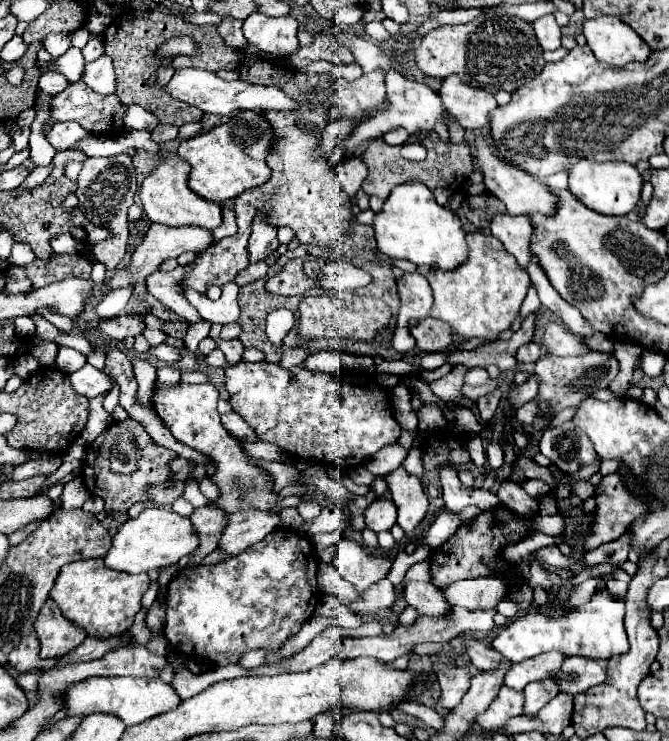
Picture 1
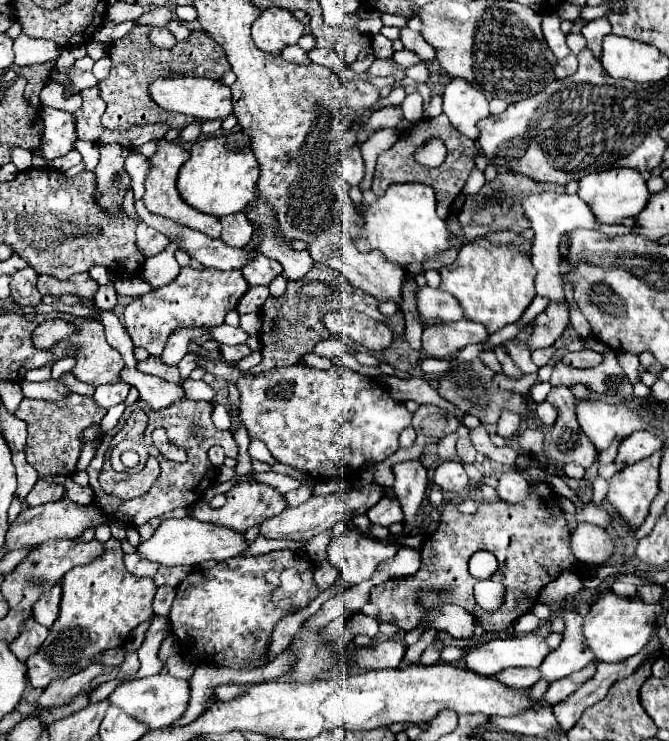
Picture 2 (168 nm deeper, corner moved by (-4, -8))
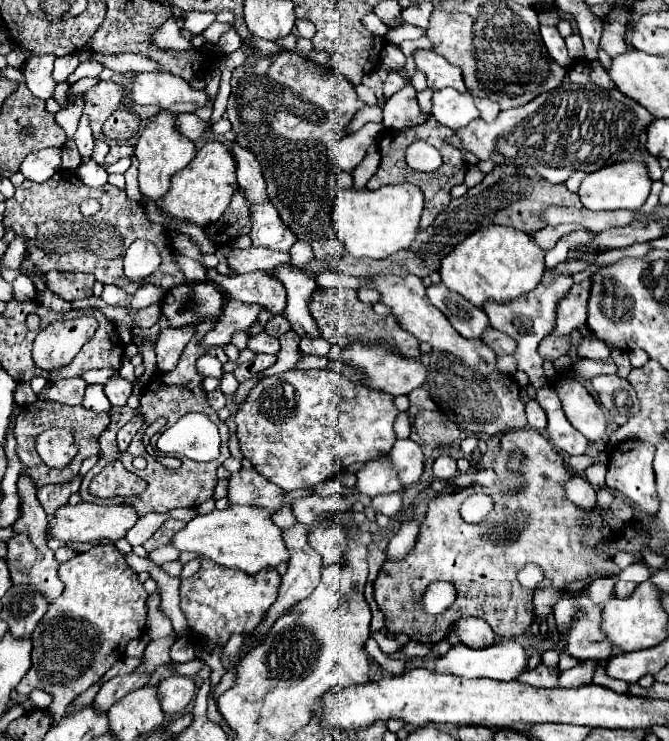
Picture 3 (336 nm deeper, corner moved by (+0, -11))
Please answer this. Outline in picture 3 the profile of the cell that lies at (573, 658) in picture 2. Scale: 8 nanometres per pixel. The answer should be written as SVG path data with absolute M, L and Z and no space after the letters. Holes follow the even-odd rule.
M587 593L579 597L579 609L567 637L567 653L575 659L605 661L613 655L613 643L601 631L601 607Z

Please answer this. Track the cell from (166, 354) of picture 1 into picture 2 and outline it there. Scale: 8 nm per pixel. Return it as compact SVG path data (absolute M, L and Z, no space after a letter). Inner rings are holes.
M195 354L195 364L197 368L205 368L215 378L233 382L241 392L241 420L249 430L249 436L263 440L275 460L289 464L309 474L311 478L344 479L344 471L341 471L343 467L358 474L361 468L369 464L387 460L399 448L401 430L411 426L413 414L409 414L401 402L395 402L389 392L385 392L373 378L361 376L355 370L343 366L333 366L331 370L315 370L305 364L293 364L253 376L227 362L209 360L203 354Z

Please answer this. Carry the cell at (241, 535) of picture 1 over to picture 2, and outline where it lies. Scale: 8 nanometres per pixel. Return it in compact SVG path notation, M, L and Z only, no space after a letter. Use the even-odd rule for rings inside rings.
M367 486L367 488L361 488L361 490L351 490L347 494L311 496L305 504L301 504L297 508L285 508L281 514L261 522L259 524L259 536L273 540L311 540L315 534L331 528L333 522L349 520L355 514L365 514L371 506L375 506L379 502L381 496L383 496L383 492L377 486Z

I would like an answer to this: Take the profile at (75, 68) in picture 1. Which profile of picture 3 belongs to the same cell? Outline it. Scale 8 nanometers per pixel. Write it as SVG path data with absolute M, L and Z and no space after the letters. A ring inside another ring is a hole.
M87 61L87 63L81 63L81 65L75 69L75 73L71 75L69 85L73 85L75 81L79 81L81 77L97 77L101 69L103 69L103 65L101 65L101 63L97 63L97 61Z

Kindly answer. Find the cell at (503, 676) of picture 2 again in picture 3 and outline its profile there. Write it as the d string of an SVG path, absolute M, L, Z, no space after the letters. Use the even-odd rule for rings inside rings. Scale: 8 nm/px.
M539 663L533 671L521 673L519 681L533 687L557 687L559 675L561 675L559 667L547 667L545 663Z

